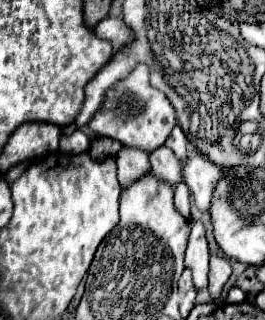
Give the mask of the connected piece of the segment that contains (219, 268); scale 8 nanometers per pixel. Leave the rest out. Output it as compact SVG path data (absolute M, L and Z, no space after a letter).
M211 252L210 254L209 294L211 294L215 304L223 304L221 292L223 292L225 282L231 276L231 266L229 266L227 260L219 258L217 253Z

